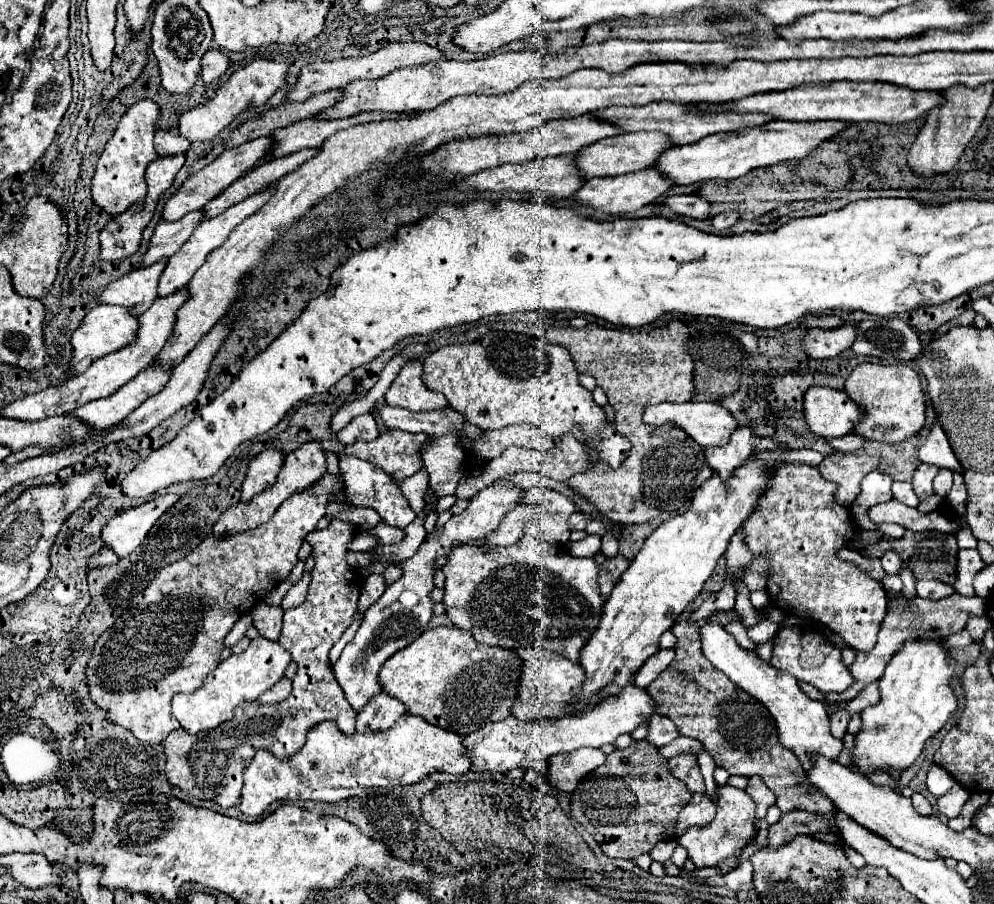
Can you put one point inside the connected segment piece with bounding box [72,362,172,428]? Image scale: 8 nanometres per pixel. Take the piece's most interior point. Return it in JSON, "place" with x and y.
{"place":[104,412]}

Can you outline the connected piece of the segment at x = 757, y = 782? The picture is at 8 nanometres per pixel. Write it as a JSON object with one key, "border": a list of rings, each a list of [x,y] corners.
{"border":[[[752,776],[748,786],[746,786],[746,792],[750,794],[750,798],[756,802],[756,812],[758,812],[758,818],[764,820],[766,816],[766,810],[770,804],[774,804],[774,796],[772,796],[772,790],[764,784],[764,780],[760,776]]]}

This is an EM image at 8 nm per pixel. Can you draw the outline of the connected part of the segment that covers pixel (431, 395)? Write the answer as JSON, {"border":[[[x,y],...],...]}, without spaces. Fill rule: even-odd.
{"border":[[[408,362],[392,382],[390,390],[386,392],[388,406],[408,408],[412,412],[424,410],[440,410],[448,405],[442,393],[430,392],[422,382],[422,364]]]}

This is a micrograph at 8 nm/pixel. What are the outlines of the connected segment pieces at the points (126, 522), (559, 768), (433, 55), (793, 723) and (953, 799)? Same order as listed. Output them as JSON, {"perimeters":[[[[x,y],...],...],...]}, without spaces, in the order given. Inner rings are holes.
{"perimeters":[[[[180,494],[156,496],[136,508],[118,514],[114,520],[110,520],[108,526],[102,528],[104,546],[110,546],[120,558],[126,558],[142,544],[158,518],[168,512],[176,502],[180,502],[180,498]]],[[[578,748],[576,752],[556,754],[548,760],[548,780],[560,792],[572,792],[582,776],[592,772],[592,768],[604,764],[604,760],[606,754],[600,748]]],[[[406,42],[406,44],[388,44],[384,48],[380,48],[378,52],[364,56],[364,58],[342,58],[342,60],[332,60],[332,62],[316,62],[310,66],[304,66],[300,70],[300,78],[294,90],[288,92],[288,100],[294,102],[304,102],[314,94],[322,94],[328,90],[336,90],[336,88],[344,88],[354,80],[376,80],[382,76],[388,76],[390,72],[394,72],[396,68],[408,68],[408,66],[420,66],[420,64],[428,64],[428,62],[440,62],[444,60],[444,54],[428,44],[420,44],[420,42]]],[[[708,620],[700,628],[700,640],[702,640],[702,652],[714,664],[714,668],[722,670],[736,686],[740,686],[744,692],[748,692],[750,696],[754,696],[758,702],[762,702],[768,708],[768,712],[776,720],[780,742],[798,756],[804,770],[812,770],[812,762],[816,762],[812,758],[824,756],[828,760],[836,760],[840,756],[844,748],[844,740],[838,740],[832,736],[830,720],[822,702],[810,700],[798,688],[792,676],[778,674],[776,668],[772,668],[772,664],[762,660],[754,650],[742,648],[736,642],[736,638],[714,620]]],[[[954,784],[944,796],[938,798],[938,810],[940,810],[940,814],[944,814],[946,818],[958,818],[964,802],[968,800],[968,796],[970,796],[970,792],[966,792],[964,786]]]]}

